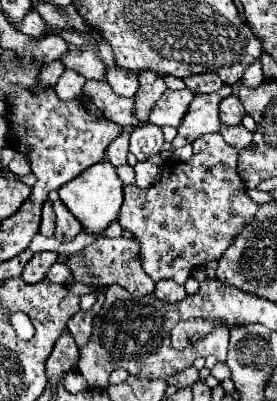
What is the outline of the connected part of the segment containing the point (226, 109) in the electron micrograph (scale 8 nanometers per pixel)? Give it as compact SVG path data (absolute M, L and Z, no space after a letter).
M232 93L232 97L224 97L224 101L220 101L220 121L224 125L238 125L242 115L244 115L244 107L238 101L238 95Z

